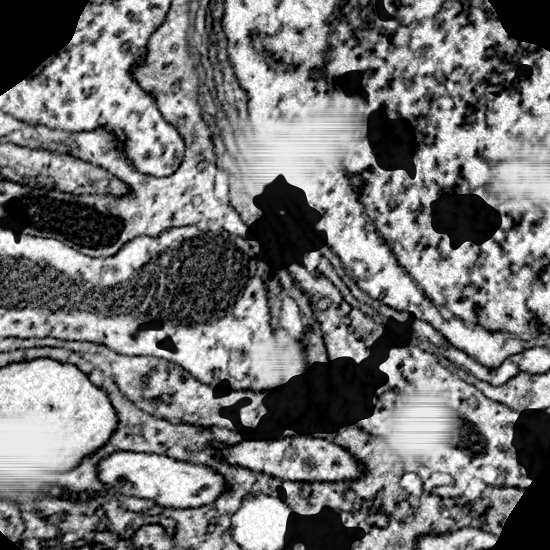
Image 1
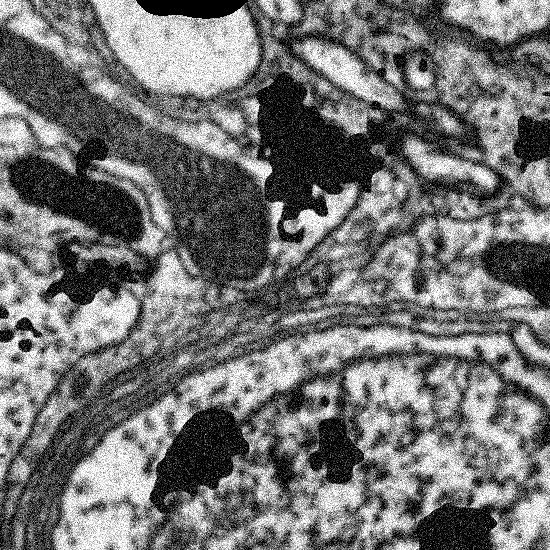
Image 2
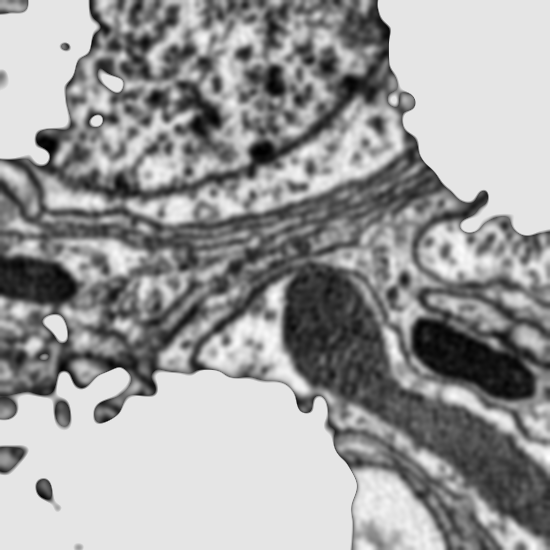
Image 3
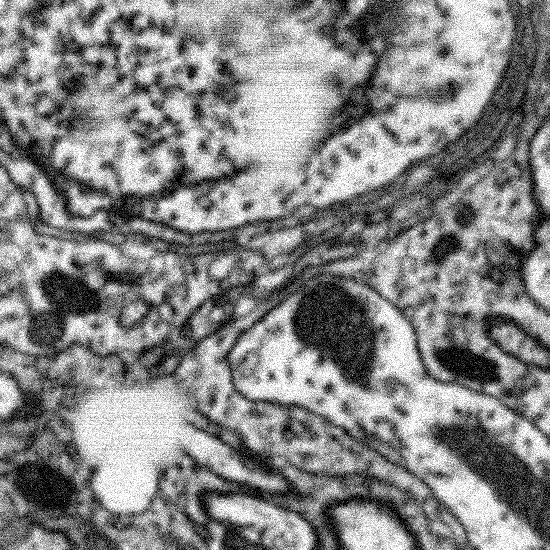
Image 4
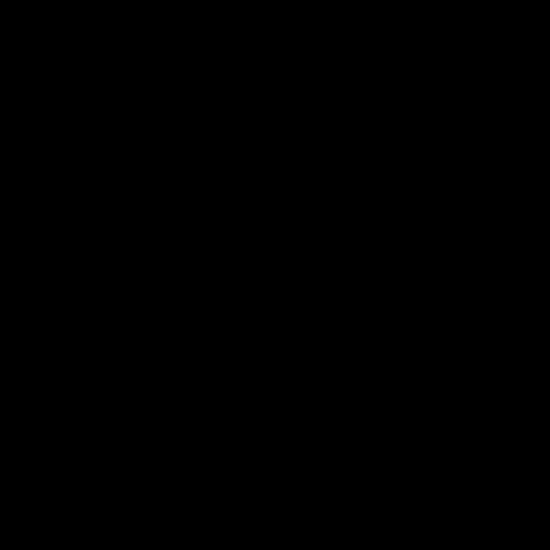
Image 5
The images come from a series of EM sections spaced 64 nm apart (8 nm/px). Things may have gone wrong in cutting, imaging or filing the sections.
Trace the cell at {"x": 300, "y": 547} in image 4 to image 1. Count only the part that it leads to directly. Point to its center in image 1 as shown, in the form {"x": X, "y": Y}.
{"x": 164, "y": 481}

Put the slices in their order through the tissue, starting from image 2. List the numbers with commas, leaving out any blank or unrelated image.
2, 3, 1, 4

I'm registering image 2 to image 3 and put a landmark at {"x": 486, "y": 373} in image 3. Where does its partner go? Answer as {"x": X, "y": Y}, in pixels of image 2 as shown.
{"x": 61, "y": 183}

